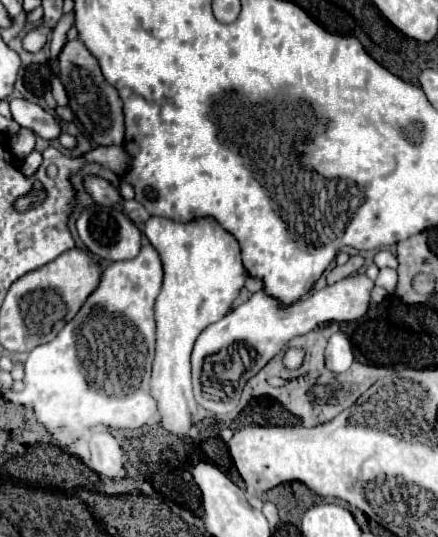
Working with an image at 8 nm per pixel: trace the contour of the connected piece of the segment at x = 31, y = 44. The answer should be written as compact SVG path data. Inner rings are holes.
M34 30L28 32L28 36L24 38L24 48L28 52L38 52L44 44L46 44L46 36L34 36Z

